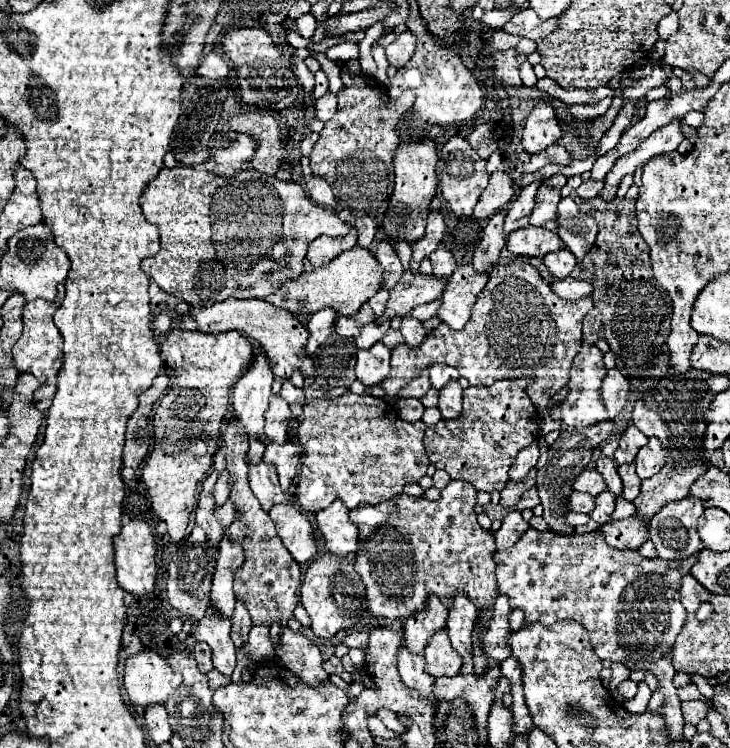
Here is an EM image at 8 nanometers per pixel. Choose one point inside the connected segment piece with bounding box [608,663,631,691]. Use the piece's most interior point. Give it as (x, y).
(620, 673)

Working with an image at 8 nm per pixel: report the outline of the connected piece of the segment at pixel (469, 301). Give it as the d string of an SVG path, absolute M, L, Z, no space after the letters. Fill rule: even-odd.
M472 265L456 267L454 275L448 279L442 293L442 305L438 307L438 317L452 329L464 329L470 319L472 305L478 293L484 289L488 275L478 275Z

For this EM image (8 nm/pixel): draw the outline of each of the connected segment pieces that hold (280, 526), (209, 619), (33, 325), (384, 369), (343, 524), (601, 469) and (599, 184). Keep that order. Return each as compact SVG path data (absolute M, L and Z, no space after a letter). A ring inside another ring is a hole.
M286 501L274 505L268 515L274 521L276 533L282 539L284 547L298 563L306 563L316 555L318 547L316 547L312 523L294 503Z
M208 607L206 615L196 625L196 641L206 641L210 645L214 669L222 675L232 675L236 667L236 647L230 639L230 619Z
M44 299L28 301L24 306L24 313L22 313L24 331L22 331L20 339L16 341L16 345L12 349L12 353L14 353L14 365L18 367L18 371L20 373L28 371L40 383L44 383L34 393L36 401L52 399L54 397L54 393L56 393L56 385L54 383L56 383L56 377L58 377L58 371L60 371L60 365L62 365L63 339L60 331L54 327L54 321L52 321L52 315L54 315L56 307L58 307L56 301L44 301Z
M376 343L366 351L358 351L356 377L366 387L378 385L382 379L390 377L390 349L384 343Z
M334 501L330 507L316 513L316 523L322 531L326 547L338 555L346 557L348 553L358 551L358 527L348 517L348 507L342 501Z
M600 457L596 461L596 471L604 477L604 481L608 483L608 489L614 493L614 495L620 495L622 493L622 479L618 475L618 465L614 459L610 457Z
M588 179L584 181L580 187L578 187L578 197L582 199L592 199L592 197L598 197L598 193L602 191L604 187L604 181L594 181L594 179Z

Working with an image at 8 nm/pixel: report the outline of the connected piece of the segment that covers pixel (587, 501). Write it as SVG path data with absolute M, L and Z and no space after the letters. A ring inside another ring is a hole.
M574 491L570 497L570 509L574 513L590 513L594 509L594 497Z

